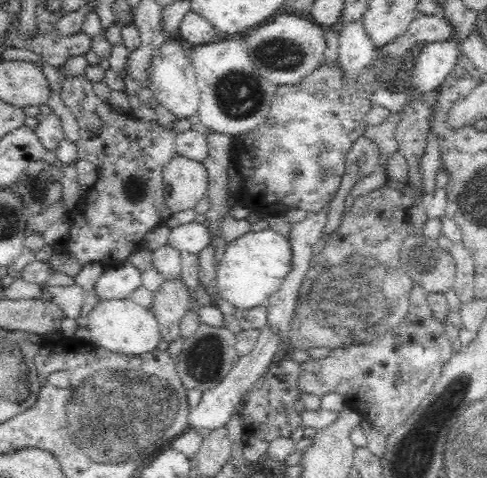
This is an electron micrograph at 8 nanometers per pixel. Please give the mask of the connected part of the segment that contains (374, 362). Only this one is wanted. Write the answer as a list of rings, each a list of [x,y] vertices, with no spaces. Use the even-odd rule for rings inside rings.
[[[412,283],[408,293],[410,308],[400,324],[368,344],[336,347],[326,358],[300,363],[299,390],[319,397],[340,394],[345,406],[356,409],[372,427],[383,435],[392,434],[432,393],[442,366],[455,352],[442,323],[433,315],[428,293],[418,283]]]

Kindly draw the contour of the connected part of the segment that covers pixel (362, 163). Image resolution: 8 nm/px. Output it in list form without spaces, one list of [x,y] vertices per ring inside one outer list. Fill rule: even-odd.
[[[364,136],[359,137],[352,144],[345,163],[345,174],[342,176],[338,191],[329,204],[328,220],[321,236],[330,237],[338,230],[338,224],[342,220],[342,212],[345,210],[343,205],[346,196],[350,194],[358,180],[368,177],[376,170],[379,154],[378,146]]]

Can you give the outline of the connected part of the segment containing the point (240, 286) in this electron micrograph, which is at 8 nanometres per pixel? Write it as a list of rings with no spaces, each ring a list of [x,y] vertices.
[[[268,229],[249,231],[228,242],[222,261],[216,266],[217,287],[221,298],[237,309],[251,309],[264,305],[280,288],[292,266],[293,253],[289,238]]]

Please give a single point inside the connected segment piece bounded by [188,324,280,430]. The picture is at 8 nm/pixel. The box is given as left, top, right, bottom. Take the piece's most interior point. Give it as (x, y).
(216, 406)

